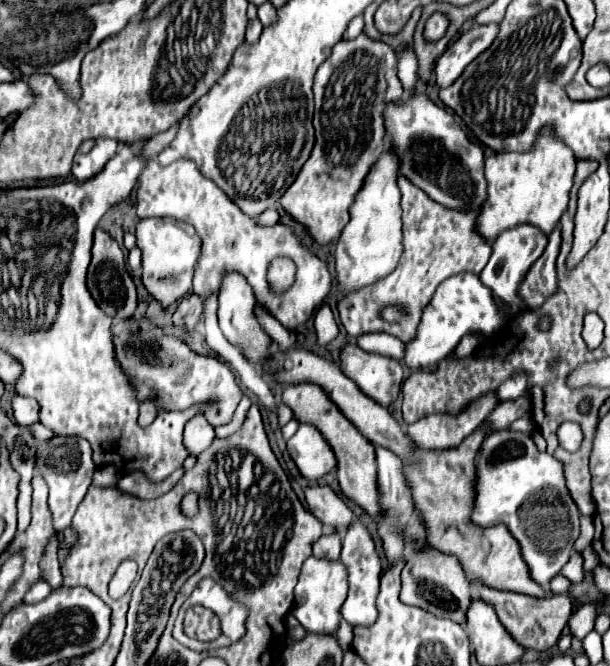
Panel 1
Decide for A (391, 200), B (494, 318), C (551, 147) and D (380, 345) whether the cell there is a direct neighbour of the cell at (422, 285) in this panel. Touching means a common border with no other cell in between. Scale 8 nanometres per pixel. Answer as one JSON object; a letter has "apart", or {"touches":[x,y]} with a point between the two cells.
{"A":{"touches":[401,244]},"B":{"touches":[433,295]},"C":{"touches":[477,231]},"D":{"touches":[383,332]}}

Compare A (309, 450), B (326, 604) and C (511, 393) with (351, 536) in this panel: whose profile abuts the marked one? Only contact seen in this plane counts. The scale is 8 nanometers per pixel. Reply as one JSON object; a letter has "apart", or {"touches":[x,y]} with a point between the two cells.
{"A":"apart","B":{"touches":[347,584]},"C":"apart"}

